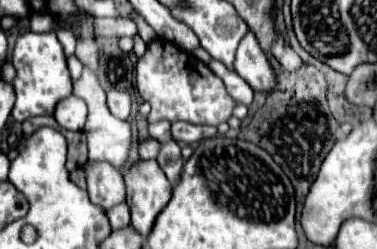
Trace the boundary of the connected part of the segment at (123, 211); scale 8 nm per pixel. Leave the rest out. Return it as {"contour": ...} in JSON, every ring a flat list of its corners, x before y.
{"contour":[[121,204,121,206,115,206,111,212,107,212,109,216,109,222,113,226,113,230,121,230,121,228,127,228,131,224,129,220,129,208,127,204]]}

